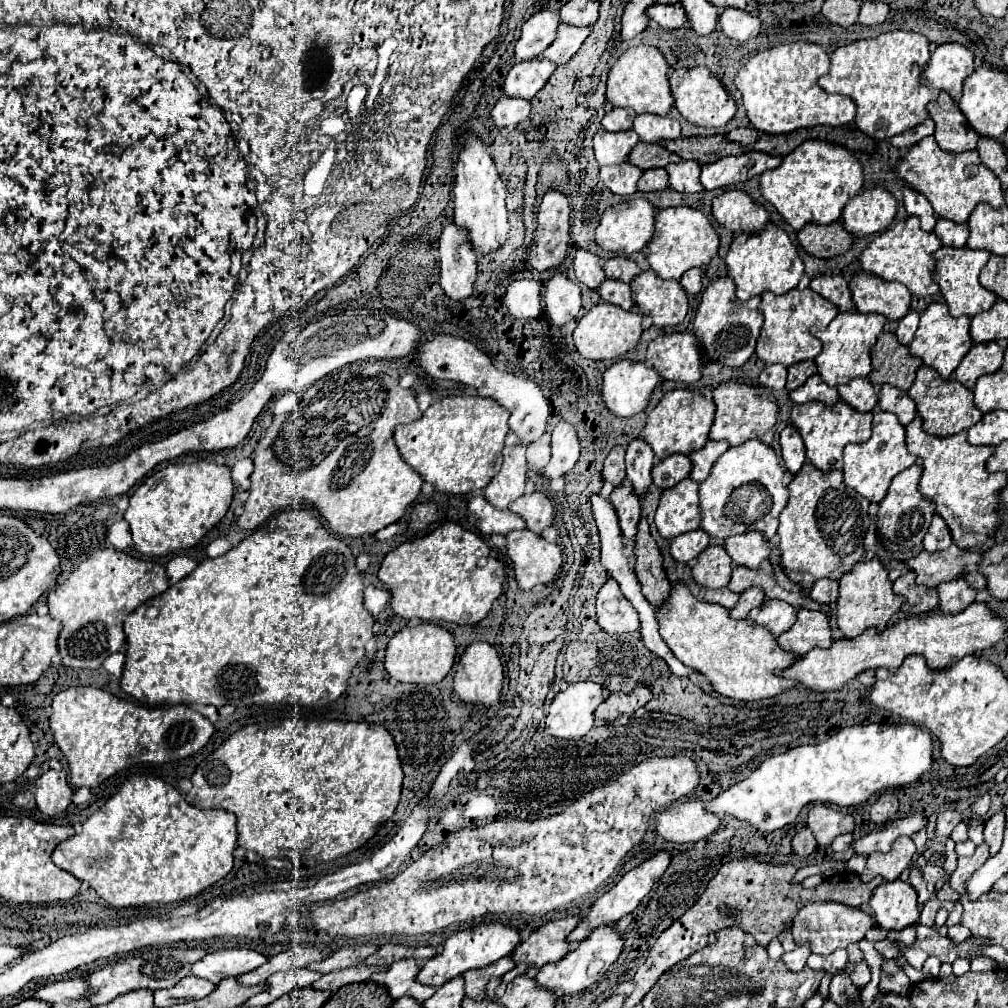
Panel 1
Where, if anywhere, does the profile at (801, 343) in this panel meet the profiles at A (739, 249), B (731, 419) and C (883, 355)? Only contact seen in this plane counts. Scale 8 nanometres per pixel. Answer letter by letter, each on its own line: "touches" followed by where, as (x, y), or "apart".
A: touches (778, 294)
B: touches (763, 387)
C: apart

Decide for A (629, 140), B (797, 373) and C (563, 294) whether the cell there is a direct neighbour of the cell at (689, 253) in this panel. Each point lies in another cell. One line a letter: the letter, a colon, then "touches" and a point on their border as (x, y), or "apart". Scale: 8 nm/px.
A: apart
B: apart
C: apart

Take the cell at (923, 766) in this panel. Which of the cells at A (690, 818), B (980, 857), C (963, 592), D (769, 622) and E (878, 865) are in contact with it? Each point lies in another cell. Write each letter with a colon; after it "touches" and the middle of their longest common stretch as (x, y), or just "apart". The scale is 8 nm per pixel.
A: touches (711, 811)
B: apart
C: apart
D: apart
E: apart

